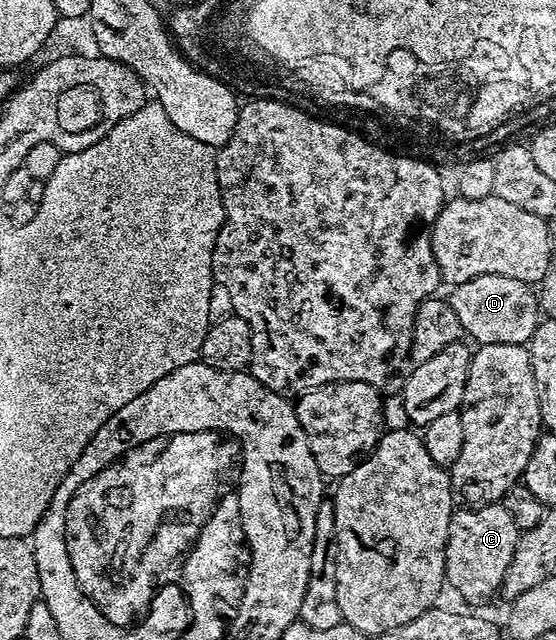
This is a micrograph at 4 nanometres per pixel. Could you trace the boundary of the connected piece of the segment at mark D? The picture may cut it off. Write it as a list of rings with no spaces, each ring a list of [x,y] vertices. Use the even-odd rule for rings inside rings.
[[[483,274],[456,285],[452,292],[449,304],[470,341],[477,340],[478,345],[528,345],[531,334],[535,334],[539,323],[539,296],[530,285],[515,278],[503,278],[503,274]]]

